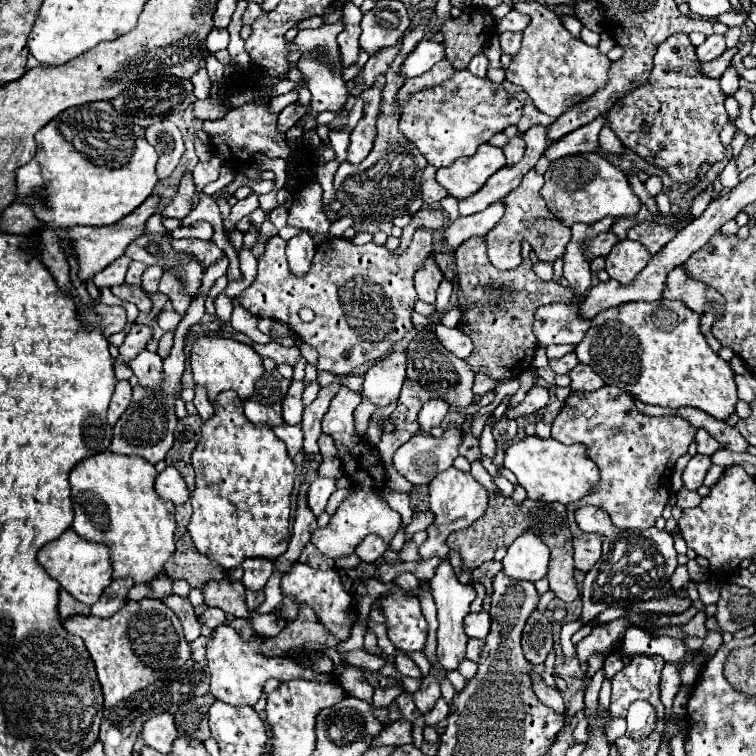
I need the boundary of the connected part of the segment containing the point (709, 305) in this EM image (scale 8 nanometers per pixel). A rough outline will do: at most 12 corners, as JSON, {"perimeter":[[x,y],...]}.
{"perimeter":[[680,266],[668,274],[662,298],[680,300],[710,332],[724,312],[714,288],[688,278]]}

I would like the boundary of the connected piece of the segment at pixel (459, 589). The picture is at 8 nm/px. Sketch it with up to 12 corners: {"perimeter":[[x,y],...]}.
{"perimeter":[[450,560],[430,580],[438,606],[438,664],[466,658],[462,620],[476,598],[456,580]]}

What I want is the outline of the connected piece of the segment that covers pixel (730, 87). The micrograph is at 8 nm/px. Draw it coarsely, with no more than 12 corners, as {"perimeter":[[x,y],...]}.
{"perimeter":[[734,66],[720,78],[722,90],[734,94],[738,88],[738,76]]}

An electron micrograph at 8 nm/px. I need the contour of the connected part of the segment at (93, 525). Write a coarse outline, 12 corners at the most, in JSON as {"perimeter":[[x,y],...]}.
{"perimeter":[[140,456],[70,472],[78,536],[148,584],[174,552],[174,504]]}

